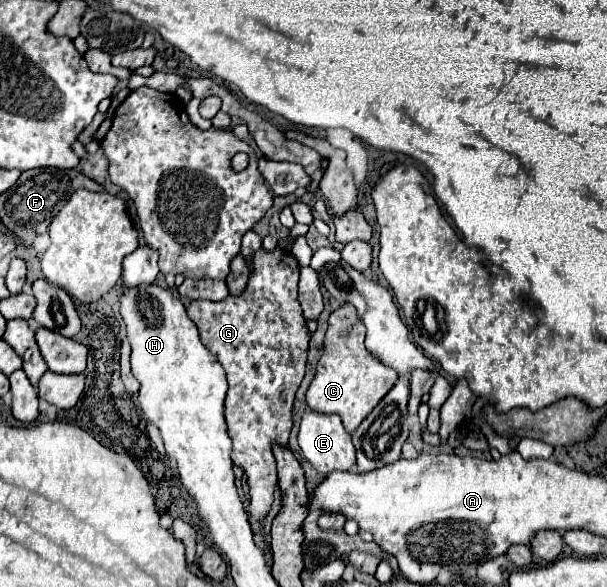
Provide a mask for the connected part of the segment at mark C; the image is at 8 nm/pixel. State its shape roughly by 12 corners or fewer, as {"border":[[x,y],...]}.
{"border":[[353,306],[329,316],[307,408],[351,434],[397,374]]}

